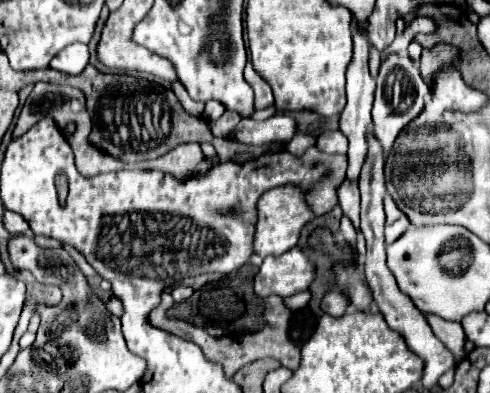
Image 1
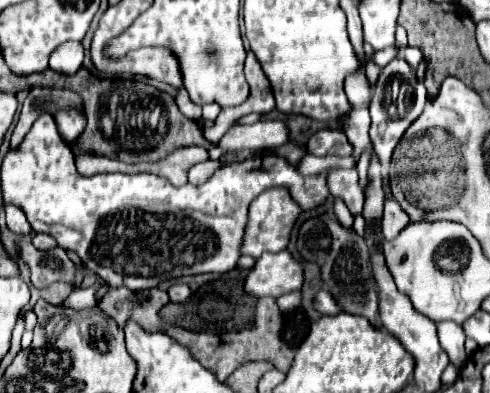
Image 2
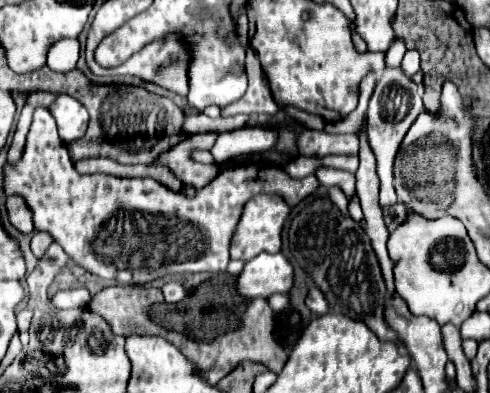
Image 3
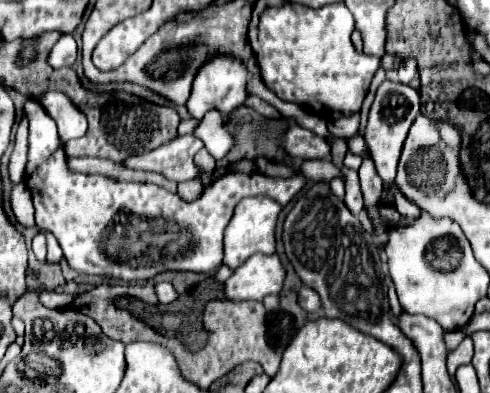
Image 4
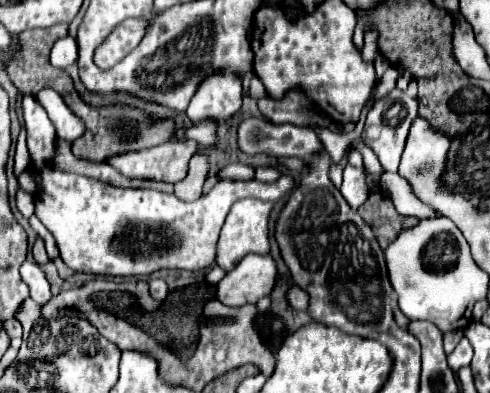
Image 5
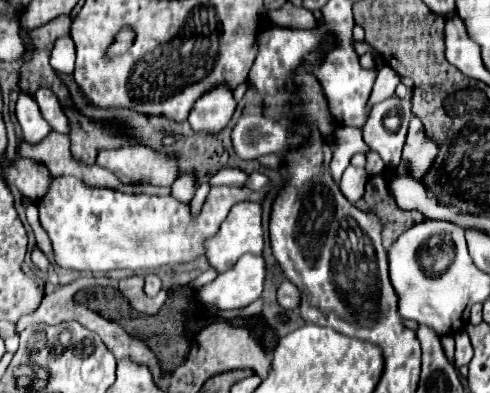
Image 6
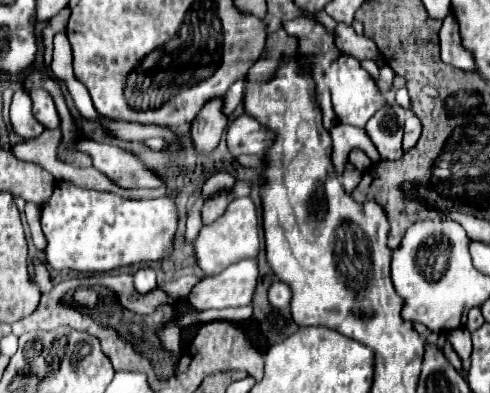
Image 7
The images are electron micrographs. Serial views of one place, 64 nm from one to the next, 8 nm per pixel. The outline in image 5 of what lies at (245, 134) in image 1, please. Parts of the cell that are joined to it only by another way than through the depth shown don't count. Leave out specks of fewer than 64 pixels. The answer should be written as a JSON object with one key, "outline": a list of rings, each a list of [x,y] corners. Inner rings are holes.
{"outline":[[[202,122],[202,124],[196,124],[192,128],[186,130],[186,138],[190,140],[196,140],[196,142],[202,142],[202,144],[214,144],[216,136],[214,136],[214,130],[216,130],[216,124],[214,122]]]}

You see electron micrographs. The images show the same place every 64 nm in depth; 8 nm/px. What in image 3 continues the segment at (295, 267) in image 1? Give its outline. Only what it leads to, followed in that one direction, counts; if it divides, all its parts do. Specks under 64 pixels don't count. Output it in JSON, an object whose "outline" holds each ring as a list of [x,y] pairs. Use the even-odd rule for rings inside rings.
{"outline":[[[282,252],[258,254],[246,262],[236,278],[236,290],[244,298],[268,298],[270,294],[286,294],[292,288],[292,264]]]}

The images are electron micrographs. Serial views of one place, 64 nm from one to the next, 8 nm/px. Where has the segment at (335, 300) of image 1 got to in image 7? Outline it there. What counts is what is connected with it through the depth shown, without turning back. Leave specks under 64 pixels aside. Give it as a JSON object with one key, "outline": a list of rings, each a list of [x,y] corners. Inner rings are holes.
{"outline":[[[272,280],[268,288],[268,300],[274,308],[286,308],[290,304],[290,288],[284,282]]]}

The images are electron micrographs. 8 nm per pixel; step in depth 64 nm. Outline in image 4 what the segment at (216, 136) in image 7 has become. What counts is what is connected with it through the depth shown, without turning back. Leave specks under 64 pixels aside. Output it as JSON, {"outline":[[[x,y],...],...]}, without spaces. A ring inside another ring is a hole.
{"outline":[[[214,56],[196,74],[196,80],[192,84],[192,94],[190,94],[190,100],[186,104],[188,112],[196,120],[200,120],[210,110],[218,110],[222,114],[230,114],[232,110],[242,106],[246,96],[248,96],[246,94],[246,78],[248,78],[248,70],[246,70],[246,66],[242,62],[238,62],[234,58],[228,58],[228,56]]]}

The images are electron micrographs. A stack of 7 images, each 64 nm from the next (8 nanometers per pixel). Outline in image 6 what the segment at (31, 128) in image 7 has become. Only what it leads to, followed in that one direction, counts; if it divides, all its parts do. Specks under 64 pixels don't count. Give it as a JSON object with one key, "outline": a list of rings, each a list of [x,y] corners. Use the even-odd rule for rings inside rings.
{"outline":[[[20,92],[18,100],[16,100],[16,120],[22,128],[22,136],[28,142],[38,142],[52,130],[48,126],[48,122],[40,116],[40,110],[38,110],[38,104],[34,102],[34,98],[24,92]]]}

